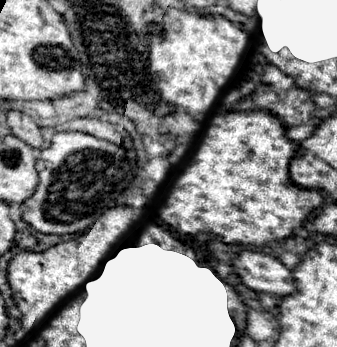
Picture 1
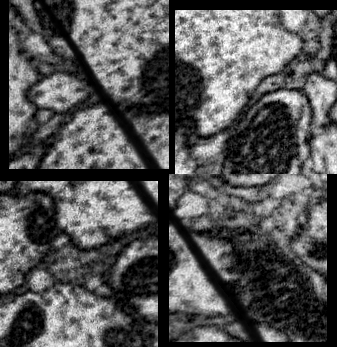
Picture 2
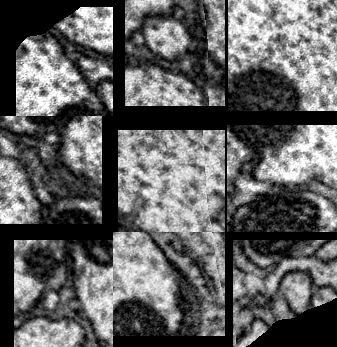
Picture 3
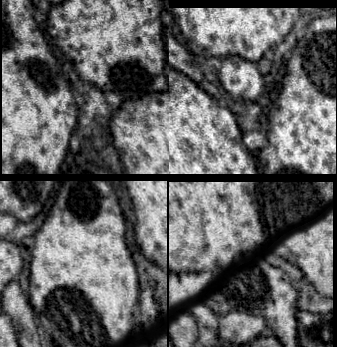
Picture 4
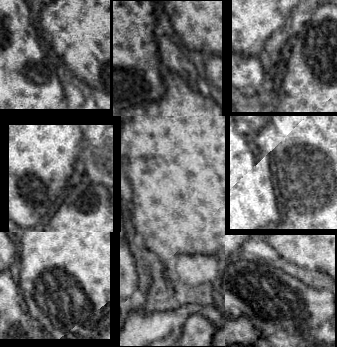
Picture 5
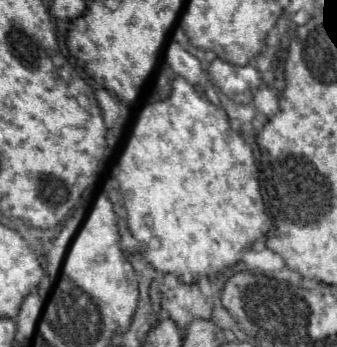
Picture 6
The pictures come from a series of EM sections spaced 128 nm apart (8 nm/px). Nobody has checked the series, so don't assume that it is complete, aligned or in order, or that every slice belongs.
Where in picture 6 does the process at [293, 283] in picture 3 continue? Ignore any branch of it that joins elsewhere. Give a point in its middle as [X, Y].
[163, 346]

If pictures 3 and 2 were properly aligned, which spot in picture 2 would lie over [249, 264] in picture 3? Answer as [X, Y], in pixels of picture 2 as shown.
[265, 174]

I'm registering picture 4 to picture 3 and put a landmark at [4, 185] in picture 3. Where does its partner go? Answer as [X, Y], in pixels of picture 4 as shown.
[41, 106]

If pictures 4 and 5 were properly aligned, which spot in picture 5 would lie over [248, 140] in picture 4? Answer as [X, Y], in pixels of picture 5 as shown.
[239, 121]

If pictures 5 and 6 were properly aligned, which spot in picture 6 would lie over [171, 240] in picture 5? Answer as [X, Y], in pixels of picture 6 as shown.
[161, 233]

